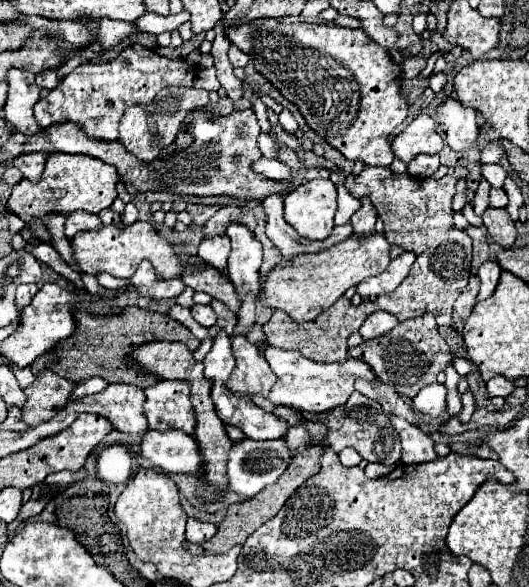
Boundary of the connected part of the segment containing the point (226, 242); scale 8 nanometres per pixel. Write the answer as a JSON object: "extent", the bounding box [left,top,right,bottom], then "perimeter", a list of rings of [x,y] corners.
{"extent":[198,235,230,269],"perimeter":[[[226,235],[204,237],[198,247],[198,257],[216,269],[226,269],[228,253],[230,253],[230,239]]]}

